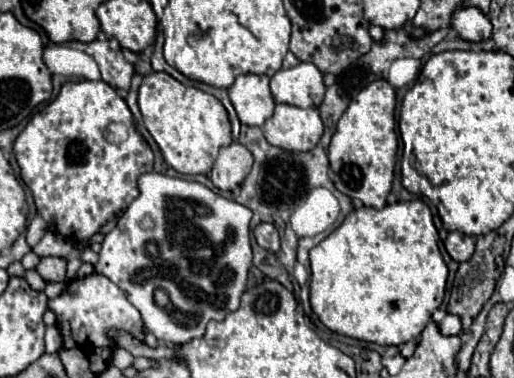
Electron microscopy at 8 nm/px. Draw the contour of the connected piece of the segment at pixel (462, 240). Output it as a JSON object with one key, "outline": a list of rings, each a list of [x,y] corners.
{"outline":[[[449,233],[449,237],[445,239],[445,249],[453,261],[463,263],[475,251],[475,237],[469,237],[463,233]]]}

